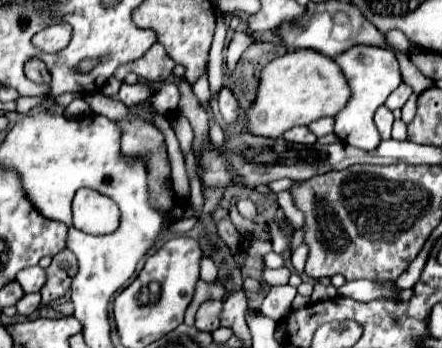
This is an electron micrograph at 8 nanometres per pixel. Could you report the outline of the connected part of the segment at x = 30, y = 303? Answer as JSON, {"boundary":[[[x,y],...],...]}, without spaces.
{"boundary":[[[25,294],[19,302],[17,302],[17,314],[21,316],[31,316],[37,310],[39,304],[39,294]]]}

